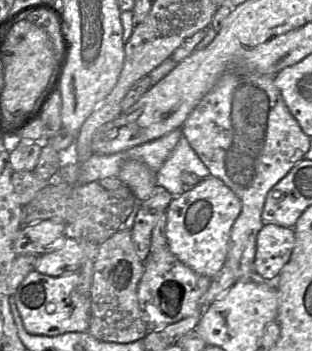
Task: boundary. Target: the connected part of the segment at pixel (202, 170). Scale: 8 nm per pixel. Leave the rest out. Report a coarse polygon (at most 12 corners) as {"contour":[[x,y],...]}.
{"contour":[[181,135],[156,172],[157,185],[173,198],[193,188],[183,171],[201,180],[209,169]]}

